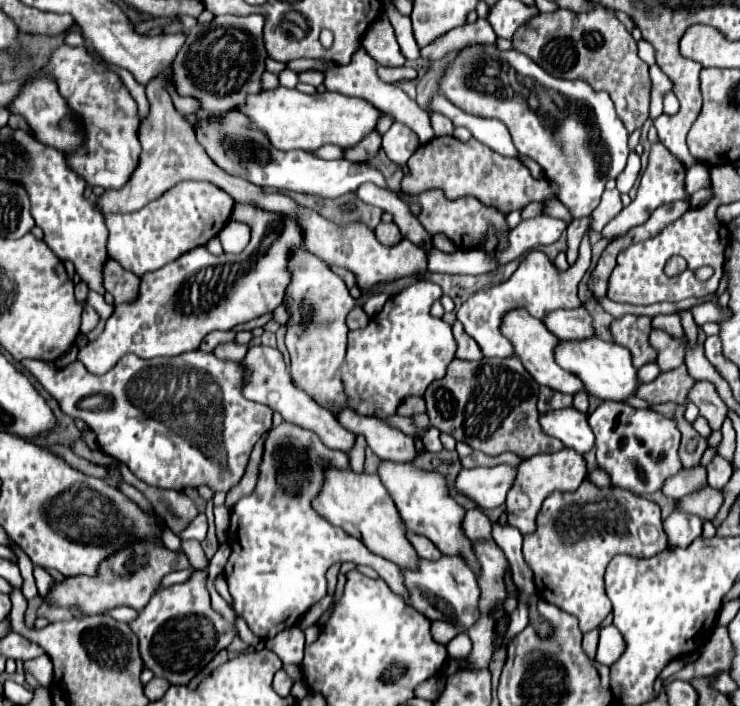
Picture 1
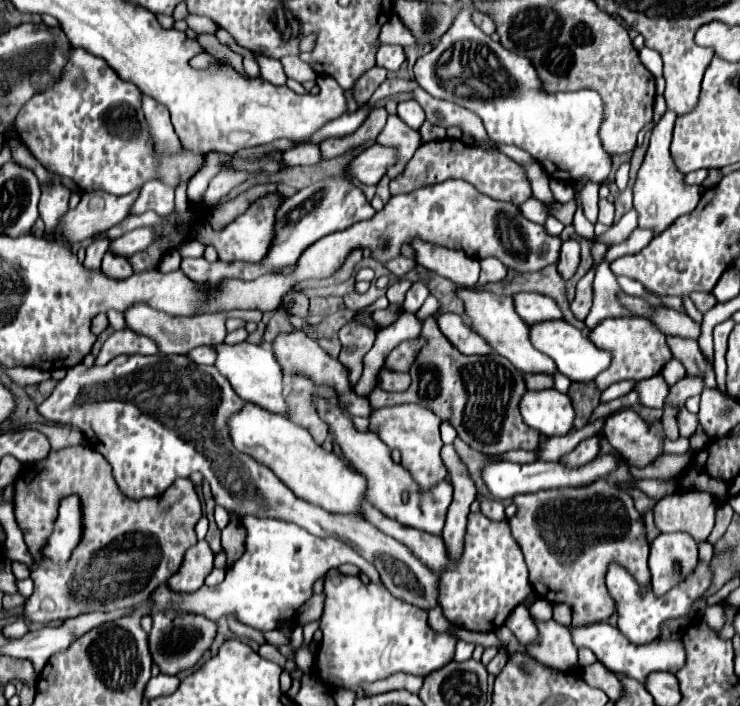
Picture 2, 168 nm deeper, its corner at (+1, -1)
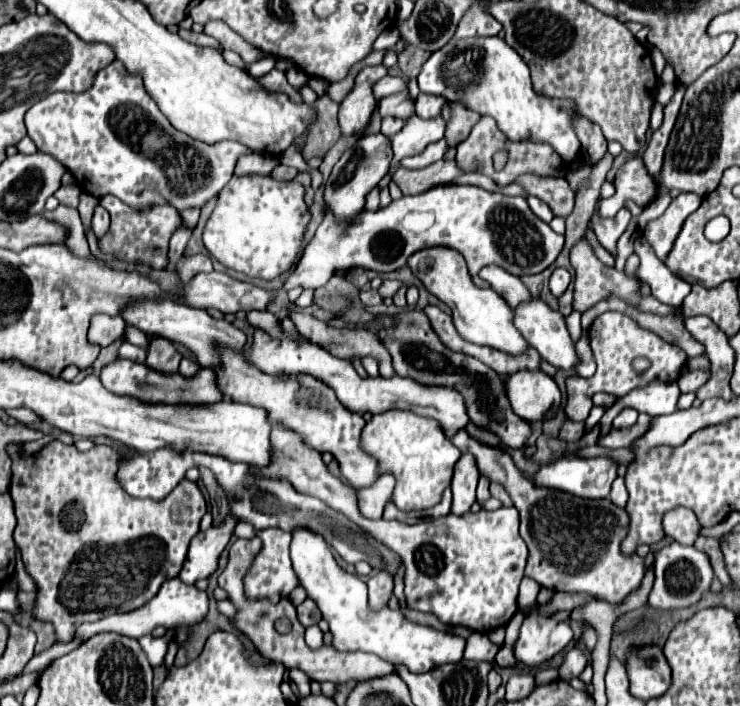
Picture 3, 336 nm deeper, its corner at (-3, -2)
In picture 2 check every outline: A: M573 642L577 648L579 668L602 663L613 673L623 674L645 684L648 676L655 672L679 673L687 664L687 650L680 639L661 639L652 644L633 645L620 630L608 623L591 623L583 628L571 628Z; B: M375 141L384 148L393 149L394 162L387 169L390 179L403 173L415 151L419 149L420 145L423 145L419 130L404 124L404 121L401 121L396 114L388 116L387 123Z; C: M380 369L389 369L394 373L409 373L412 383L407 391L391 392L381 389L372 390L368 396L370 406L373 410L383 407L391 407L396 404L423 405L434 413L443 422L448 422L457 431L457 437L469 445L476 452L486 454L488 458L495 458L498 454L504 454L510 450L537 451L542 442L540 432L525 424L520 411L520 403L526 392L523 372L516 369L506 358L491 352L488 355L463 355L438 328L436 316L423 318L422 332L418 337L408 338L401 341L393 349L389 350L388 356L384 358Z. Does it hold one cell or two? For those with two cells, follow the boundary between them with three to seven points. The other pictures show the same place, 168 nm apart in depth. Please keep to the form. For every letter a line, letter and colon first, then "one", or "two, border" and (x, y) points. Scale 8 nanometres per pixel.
A: two, border (577, 648), (586, 647), (598, 661)
B: one
C: two, border (420, 334), (426, 339), (426, 346), (418, 354), (417, 359), (410, 367), (410, 372)

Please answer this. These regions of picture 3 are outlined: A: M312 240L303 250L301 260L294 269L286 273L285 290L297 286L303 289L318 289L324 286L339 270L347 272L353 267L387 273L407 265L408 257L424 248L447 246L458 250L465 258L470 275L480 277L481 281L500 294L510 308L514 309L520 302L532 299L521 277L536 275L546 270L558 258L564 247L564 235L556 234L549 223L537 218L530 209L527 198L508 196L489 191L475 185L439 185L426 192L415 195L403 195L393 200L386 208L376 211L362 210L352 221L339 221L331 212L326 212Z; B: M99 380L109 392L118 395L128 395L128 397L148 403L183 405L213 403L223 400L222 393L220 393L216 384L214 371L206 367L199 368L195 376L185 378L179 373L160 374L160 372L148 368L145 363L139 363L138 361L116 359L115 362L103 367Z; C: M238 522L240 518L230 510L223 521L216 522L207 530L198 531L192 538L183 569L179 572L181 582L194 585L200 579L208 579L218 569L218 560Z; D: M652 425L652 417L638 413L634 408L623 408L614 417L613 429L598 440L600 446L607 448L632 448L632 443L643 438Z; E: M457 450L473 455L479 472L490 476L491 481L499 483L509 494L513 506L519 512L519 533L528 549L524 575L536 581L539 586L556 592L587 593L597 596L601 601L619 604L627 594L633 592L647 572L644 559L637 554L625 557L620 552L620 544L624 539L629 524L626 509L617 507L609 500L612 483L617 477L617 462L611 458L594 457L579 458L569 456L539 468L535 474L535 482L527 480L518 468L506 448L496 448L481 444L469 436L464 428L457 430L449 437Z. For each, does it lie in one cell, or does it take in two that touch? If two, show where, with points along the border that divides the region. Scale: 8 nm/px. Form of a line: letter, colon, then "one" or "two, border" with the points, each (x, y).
A: two, border (477, 275), (477, 272), (484, 265), (494, 264), (520, 277)
B: one
C: one
D: two, border (639, 413), (635, 423), (630, 427), (613, 429)
E: two, border (534, 484), (561, 489), (574, 496), (587, 499), (608, 498)

